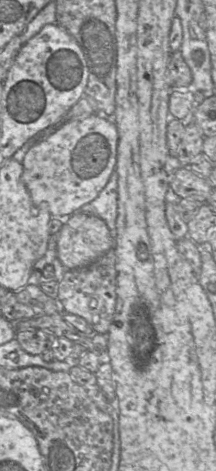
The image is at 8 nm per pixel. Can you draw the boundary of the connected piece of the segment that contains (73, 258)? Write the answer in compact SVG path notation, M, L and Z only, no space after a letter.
M73 213L57 233L57 255L67 270L84 268L112 248L109 228L95 215Z

